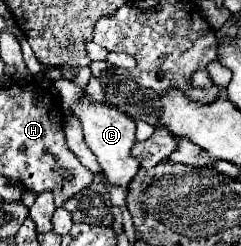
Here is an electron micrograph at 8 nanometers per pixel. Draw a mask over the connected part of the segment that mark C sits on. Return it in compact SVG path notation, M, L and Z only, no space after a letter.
M82 93L82 97L68 107L68 113L74 115L80 121L80 125L84 129L86 145L96 155L104 177L110 183L114 183L114 185L128 187L128 183L132 181L132 177L140 169L138 161L134 161L134 157L130 155L130 149L136 143L136 135L134 135L136 125L134 125L134 121L128 115L120 113L118 109L114 109L114 107L110 107L106 103L94 103L94 101L90 101L90 97L86 93Z

